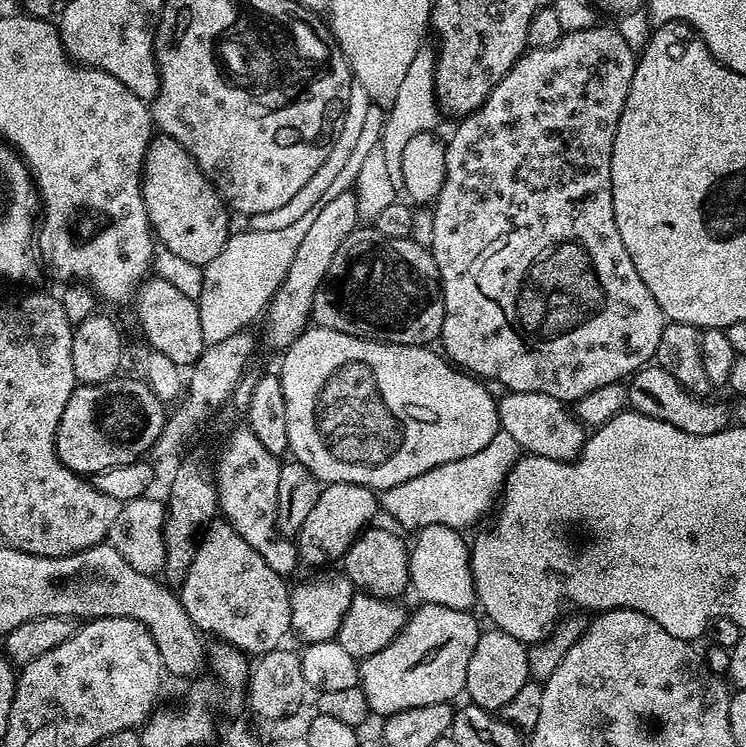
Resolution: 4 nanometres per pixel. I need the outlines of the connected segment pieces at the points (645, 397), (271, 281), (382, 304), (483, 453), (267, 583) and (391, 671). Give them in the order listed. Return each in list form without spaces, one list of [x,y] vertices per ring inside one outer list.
[[[645,366],[632,373],[626,387],[631,411],[658,418],[662,422],[670,422],[670,426],[678,426],[678,430],[686,434],[709,436],[723,432],[729,427],[729,405],[727,408],[726,405],[712,400],[713,398],[701,398],[690,394],[680,385],[678,378],[674,378],[674,374],[666,374],[666,370],[658,366]]]
[[[314,202],[301,216],[294,217],[289,224],[284,224],[281,228],[253,227],[242,234],[229,236],[226,246],[222,246],[218,258],[203,265],[204,281],[202,282],[202,294],[198,305],[205,345],[222,342],[223,339],[245,331],[251,320],[258,319],[257,321],[259,321],[261,319],[262,313],[267,309],[276,292],[276,288],[286,278],[286,270],[290,270],[290,262],[294,262],[294,254],[297,252],[303,236],[308,233],[310,225],[317,220],[319,209],[320,204]]]
[[[358,226],[348,237],[342,246],[338,246],[338,254],[334,254],[334,262],[330,262],[330,270],[326,278],[321,282],[320,289],[314,294],[313,308],[310,317],[311,323],[317,328],[333,328],[339,332],[345,332],[351,336],[360,336],[363,340],[383,340],[385,344],[419,344],[428,346],[440,340],[440,331],[444,325],[444,291],[440,285],[440,271],[436,265],[436,259],[432,257],[429,249],[416,245],[412,239],[399,240],[390,238],[389,240],[378,238],[375,227]]]
[[[496,432],[486,450],[478,450],[478,454],[470,454],[470,458],[458,458],[458,462],[446,462],[446,466],[434,466],[434,470],[426,470],[426,474],[410,478],[410,482],[383,489],[378,500],[379,507],[390,519],[411,530],[419,530],[432,523],[467,530],[488,511],[493,511],[504,481],[521,455],[518,442],[510,434]]]
[[[213,522],[204,529],[196,545],[194,563],[190,566],[190,574],[186,574],[186,582],[178,590],[178,595],[186,614],[196,623],[201,633],[208,632],[217,641],[233,644],[240,652],[252,658],[264,656],[268,651],[281,647],[285,643],[284,635],[290,632],[291,598],[290,588],[285,577],[280,576],[270,566],[266,566],[266,558],[249,546],[226,522]]]
[[[421,603],[420,609],[416,613],[409,615],[404,621],[404,629],[394,638],[394,642],[390,642],[390,646],[386,646],[386,650],[382,650],[378,654],[370,654],[366,659],[359,661],[360,667],[360,683],[359,687],[363,688],[366,694],[366,702],[368,703],[369,713],[380,715],[380,718],[393,716],[396,712],[401,712],[407,708],[414,706],[430,706],[431,704],[446,704],[455,701],[456,695],[461,695],[466,686],[466,666],[470,666],[470,654],[474,654],[474,646],[478,646],[478,638],[482,631],[482,625],[475,620],[471,611],[454,610],[447,606]]]

